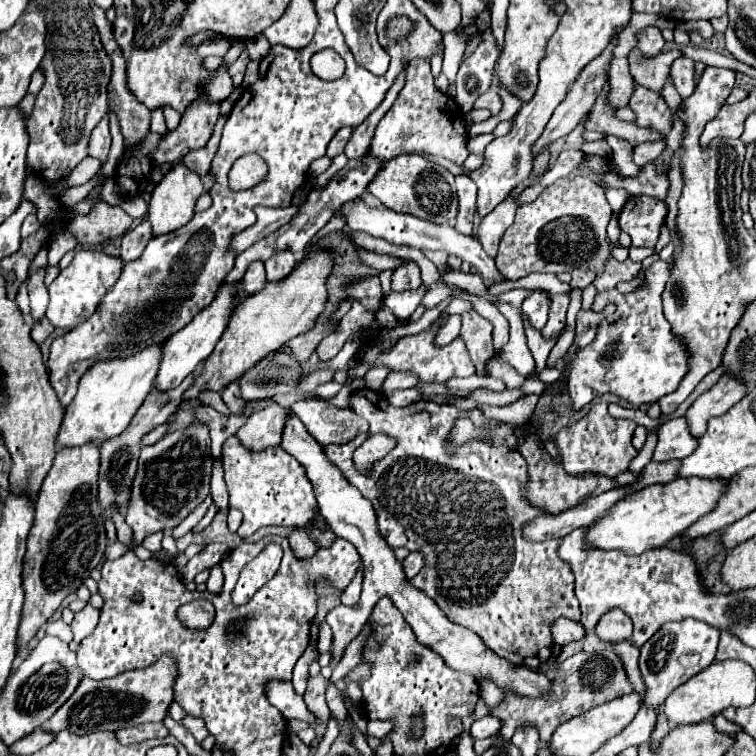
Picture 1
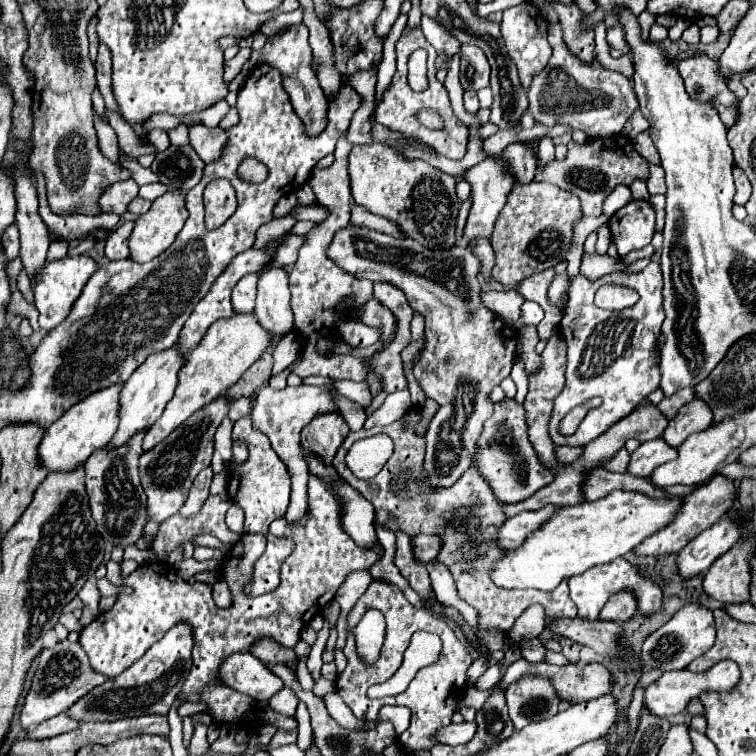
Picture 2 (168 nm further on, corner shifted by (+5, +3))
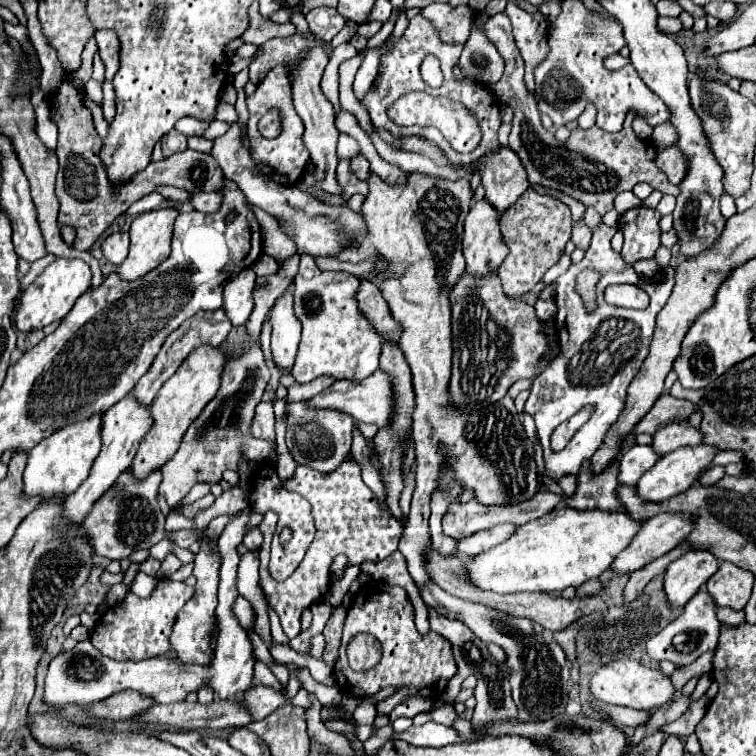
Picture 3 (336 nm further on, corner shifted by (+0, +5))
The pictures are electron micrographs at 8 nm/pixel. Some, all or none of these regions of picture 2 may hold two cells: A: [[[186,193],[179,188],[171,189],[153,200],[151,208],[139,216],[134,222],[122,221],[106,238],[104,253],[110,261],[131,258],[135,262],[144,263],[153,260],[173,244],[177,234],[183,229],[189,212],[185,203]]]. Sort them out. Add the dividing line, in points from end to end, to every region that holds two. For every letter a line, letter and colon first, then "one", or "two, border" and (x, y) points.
A: two, border (134, 222), (128, 238), (130, 257)

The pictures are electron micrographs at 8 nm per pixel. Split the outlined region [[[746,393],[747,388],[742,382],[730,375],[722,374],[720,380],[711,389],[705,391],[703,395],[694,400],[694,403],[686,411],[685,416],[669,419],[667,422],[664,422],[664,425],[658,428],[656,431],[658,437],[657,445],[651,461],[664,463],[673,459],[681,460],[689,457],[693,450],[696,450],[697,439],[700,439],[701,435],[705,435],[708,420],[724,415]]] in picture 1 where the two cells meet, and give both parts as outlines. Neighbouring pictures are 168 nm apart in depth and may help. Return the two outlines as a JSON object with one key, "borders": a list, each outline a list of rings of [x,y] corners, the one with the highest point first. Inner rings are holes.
{"borders":[[[[722,374],[720,380],[703,395],[697,397],[686,411],[685,419],[692,437],[705,435],[708,420],[724,415],[740,401],[747,388],[738,379]]],[[[685,416],[669,419],[656,432],[658,440],[651,461],[681,460],[696,450],[698,440],[690,434]]]]}

